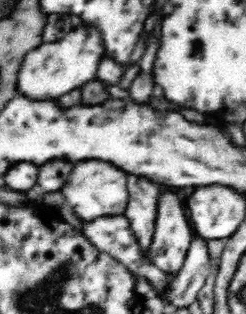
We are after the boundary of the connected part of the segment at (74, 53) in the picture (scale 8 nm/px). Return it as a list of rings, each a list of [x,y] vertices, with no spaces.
[[[81,24],[71,30],[63,40],[51,43],[42,42],[37,48],[25,54],[17,71],[16,91],[26,99],[36,100],[38,103],[45,100],[59,100],[61,96],[73,90],[80,90],[84,84],[96,80],[97,65],[103,56],[105,56],[104,47],[98,32],[93,28],[85,28]]]

